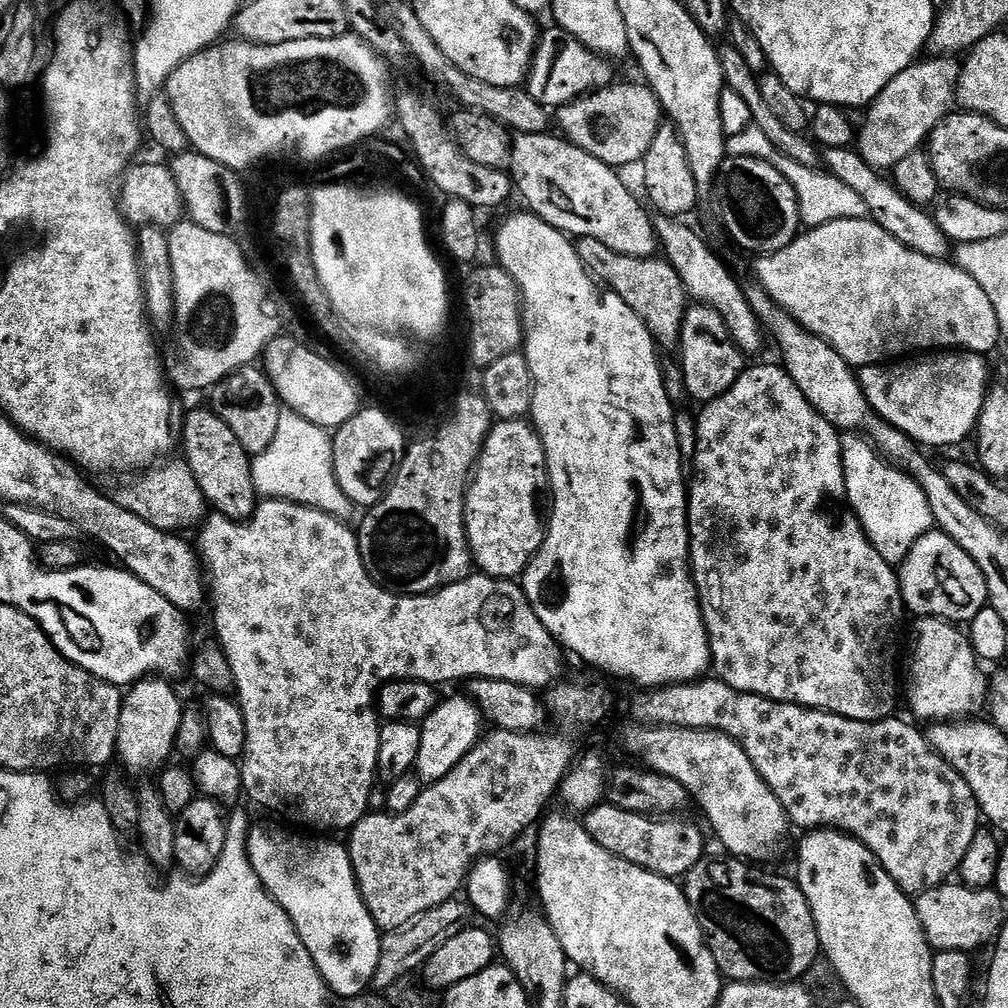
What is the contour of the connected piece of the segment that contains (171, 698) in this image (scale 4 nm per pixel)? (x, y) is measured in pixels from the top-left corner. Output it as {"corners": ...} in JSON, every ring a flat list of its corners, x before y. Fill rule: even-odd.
{"corners":[[145,678,139,681,139,683,127,693,126,704,128,709,125,711,122,722,120,723,120,737,116,743,116,751,119,759,121,761,124,759,125,766,132,772,157,771,156,773,159,773,161,769,169,763,167,760,171,758,172,752,174,756,174,753,177,751,177,740,179,738,182,720,186,713,186,706,180,701,179,694,164,680,167,679]]}

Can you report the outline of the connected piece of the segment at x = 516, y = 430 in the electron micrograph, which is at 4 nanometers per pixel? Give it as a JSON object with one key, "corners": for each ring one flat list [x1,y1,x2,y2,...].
{"corners":[[527,419,502,420,493,423,488,429,488,435,484,438,484,449,480,452,480,458,468,485,468,494,464,502,464,526,468,529,468,547,472,550,475,567,483,575,499,576,501,580,523,577,524,571,528,569,528,563,536,557,536,551,538,551,544,541,546,531,546,493,549,491,549,488,548,463,544,457,544,443,540,441,540,436,536,433,535,427]]}

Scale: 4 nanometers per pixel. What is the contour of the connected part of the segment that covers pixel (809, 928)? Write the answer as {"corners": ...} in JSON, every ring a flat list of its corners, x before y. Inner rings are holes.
{"corners":[[705,858,699,860,690,871,688,871,686,879,683,881,682,887,684,893,688,896,690,906,696,912,696,917,700,923,700,928,704,931,704,939,707,940,709,948,711,948,714,958,718,962,721,973,729,981,767,981,771,978,776,982,796,982,806,975,810,970,811,964,816,956,821,955,820,935,816,929,816,923,812,917,812,911,808,905,808,899,804,897,799,883,795,879,787,880,784,876,775,876,772,872,759,872,759,867,753,866,751,863,745,862,740,858,724,858,728,860,711,860]]}

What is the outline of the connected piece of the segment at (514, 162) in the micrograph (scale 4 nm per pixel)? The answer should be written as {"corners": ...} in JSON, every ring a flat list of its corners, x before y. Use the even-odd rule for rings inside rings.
{"corners":[[524,132,517,135,510,144,510,175,515,191,520,192,526,198,527,207,535,212,538,216,556,229,563,232,565,235,584,239,586,237,596,237,600,242,604,242,606,246,610,246,612,250,618,250,619,253,626,253,628,256,646,256,649,255,657,247,658,240,655,235,655,227,652,218,649,218,647,212,644,210,645,205,638,202,637,198,630,192,629,188,624,184,623,180,619,177,620,174,617,169,610,167,608,164,602,162,598,158,594,158,592,154,586,154,584,150,576,144,568,141,567,137,552,135,551,132]]}

